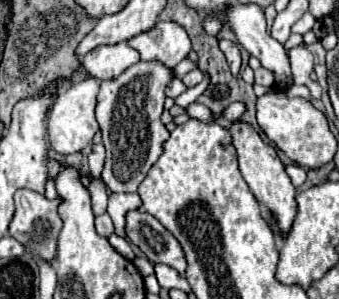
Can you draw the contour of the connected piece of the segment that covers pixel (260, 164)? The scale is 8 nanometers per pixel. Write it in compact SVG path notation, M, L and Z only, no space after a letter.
M245 122L233 124L231 126L231 136L233 136L233 146L237 150L237 156L239 156L239 170L241 170L243 178L245 178L249 190L253 192L257 202L261 206L265 206L273 214L273 218L277 220L281 238L287 238L287 234L291 232L293 220L297 216L297 200L295 200L297 190L291 184L291 180L289 180L289 176L285 172L285 166L277 156L277 150L273 146L269 146L267 142L263 142L261 136Z

